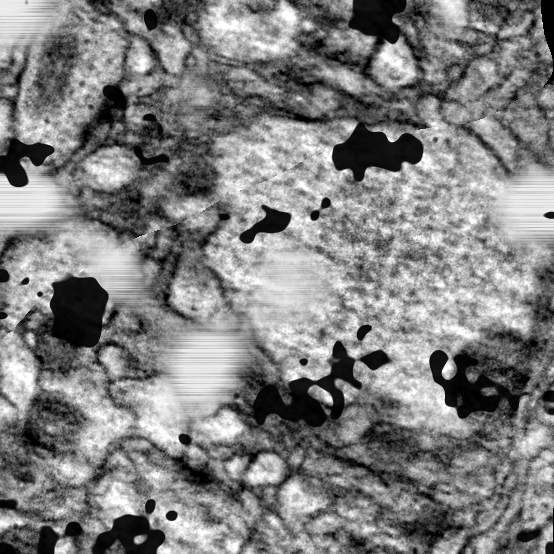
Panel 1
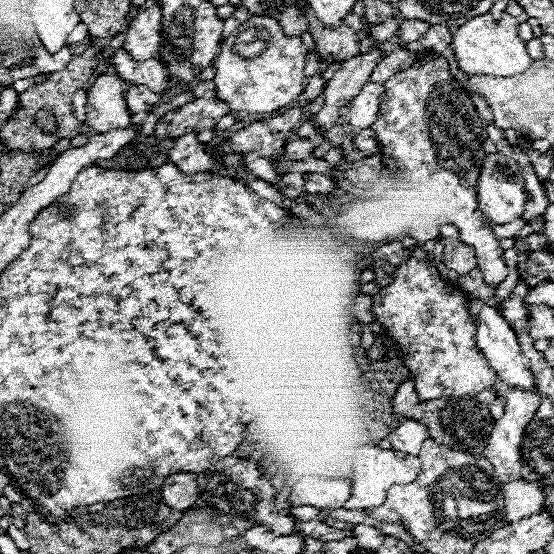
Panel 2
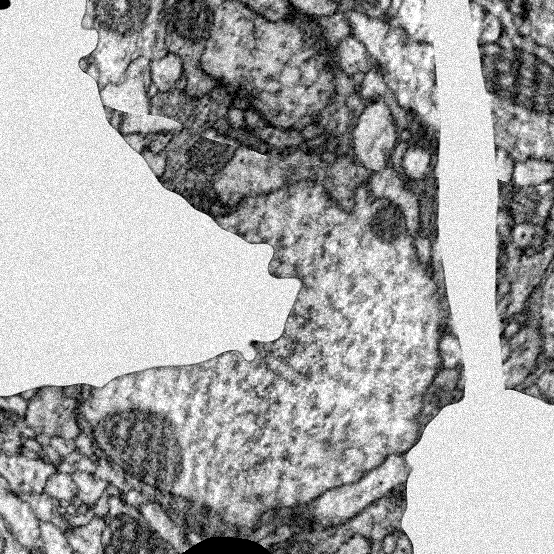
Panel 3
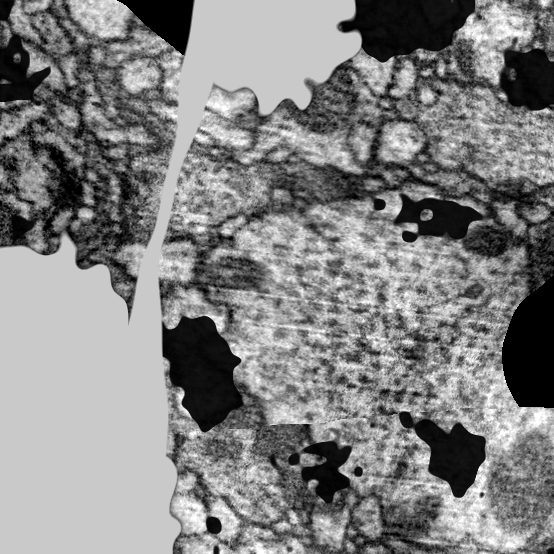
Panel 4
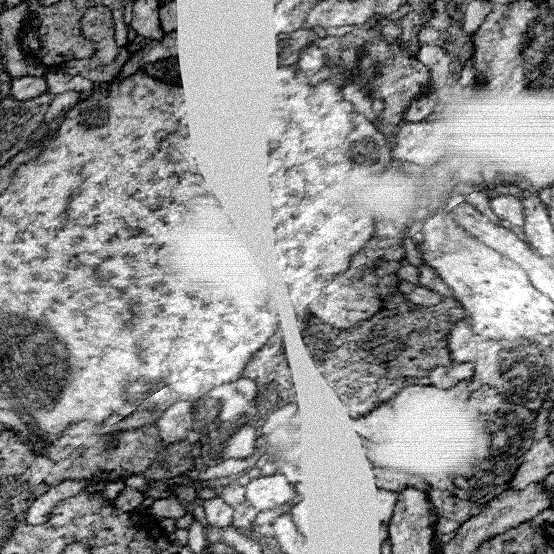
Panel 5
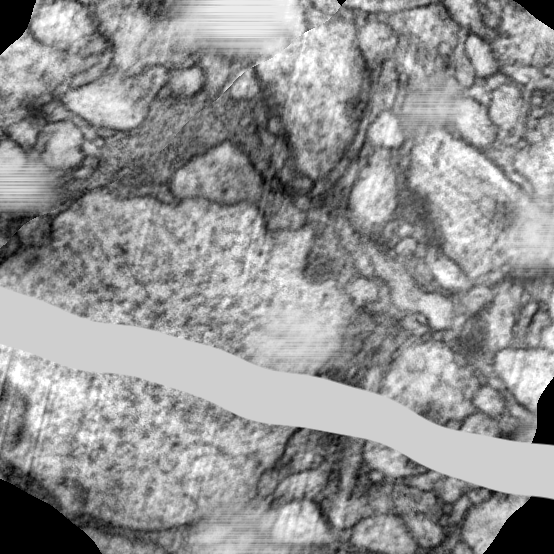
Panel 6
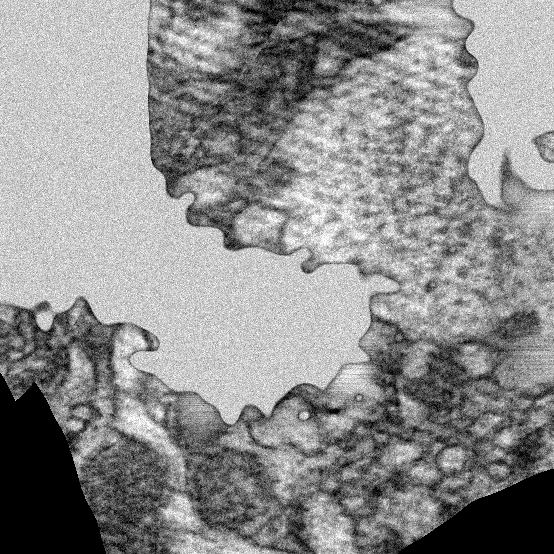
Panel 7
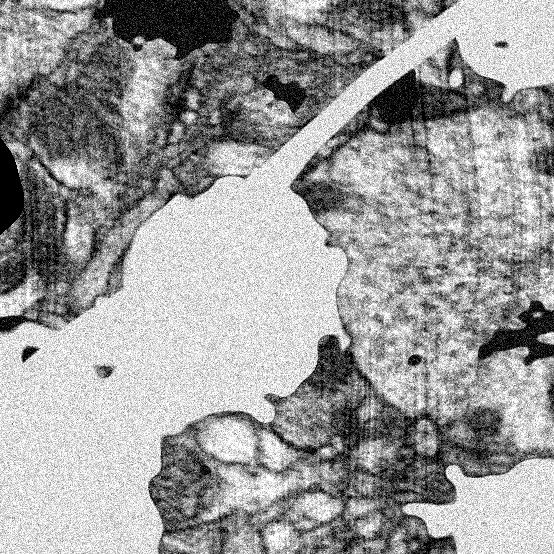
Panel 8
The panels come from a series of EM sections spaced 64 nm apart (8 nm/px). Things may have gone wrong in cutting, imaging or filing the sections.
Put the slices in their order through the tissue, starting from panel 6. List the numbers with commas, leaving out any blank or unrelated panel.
6, 1, 3, 2, 7, 5, 8, 4

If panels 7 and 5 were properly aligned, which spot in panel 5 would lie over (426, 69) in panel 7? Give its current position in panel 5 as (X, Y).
(138, 115)

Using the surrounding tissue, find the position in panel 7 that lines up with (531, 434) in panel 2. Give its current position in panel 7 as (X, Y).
(138, 453)

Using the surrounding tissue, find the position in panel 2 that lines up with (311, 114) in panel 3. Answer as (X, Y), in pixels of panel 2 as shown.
(393, 286)

